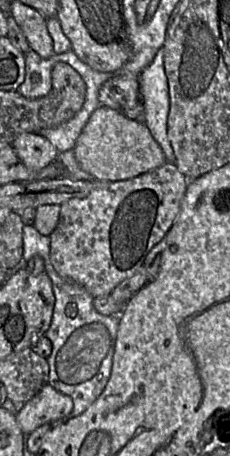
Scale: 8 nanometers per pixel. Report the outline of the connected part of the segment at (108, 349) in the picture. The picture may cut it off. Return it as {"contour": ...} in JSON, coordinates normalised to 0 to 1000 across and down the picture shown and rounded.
{"contour":[[[109,493],[100,498],[100,566],[122,572],[157,561],[178,564],[196,577],[196,596],[226,618],[239,647],[226,706],[191,732],[226,752],[226,772],[200,785],[213,800],[204,842],[252,860],[304,868],[317,877],[317,899],[304,908],[209,930],[235,936],[357,908],[452,857],[483,822],[517,693],[435,689],[409,675],[413,654],[370,632],[326,618],[261,607],[217,575],[217,520],[174,513],[143,496]]]}

